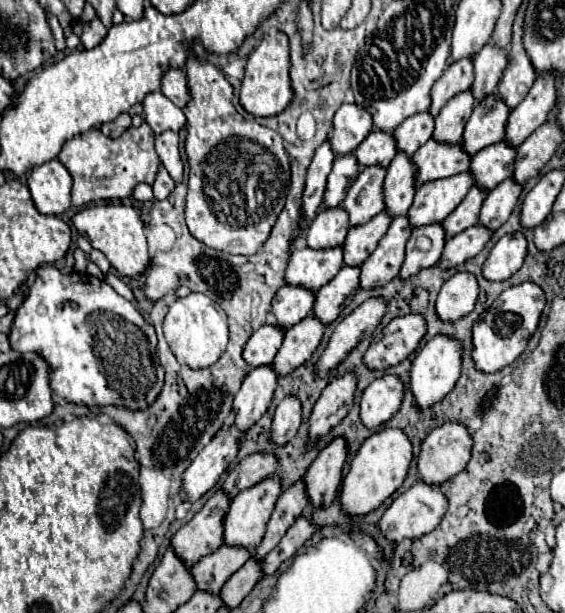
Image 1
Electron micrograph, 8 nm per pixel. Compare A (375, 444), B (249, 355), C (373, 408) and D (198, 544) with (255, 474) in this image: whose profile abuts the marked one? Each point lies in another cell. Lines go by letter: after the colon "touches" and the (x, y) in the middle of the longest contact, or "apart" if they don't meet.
A: apart
B: apart
C: apart
D: touches (226, 494)

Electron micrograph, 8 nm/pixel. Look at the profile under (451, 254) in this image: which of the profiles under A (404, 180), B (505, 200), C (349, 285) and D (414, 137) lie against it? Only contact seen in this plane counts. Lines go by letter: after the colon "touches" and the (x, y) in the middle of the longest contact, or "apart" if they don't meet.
A: apart
B: touches (485, 227)
C: apart
D: apart

